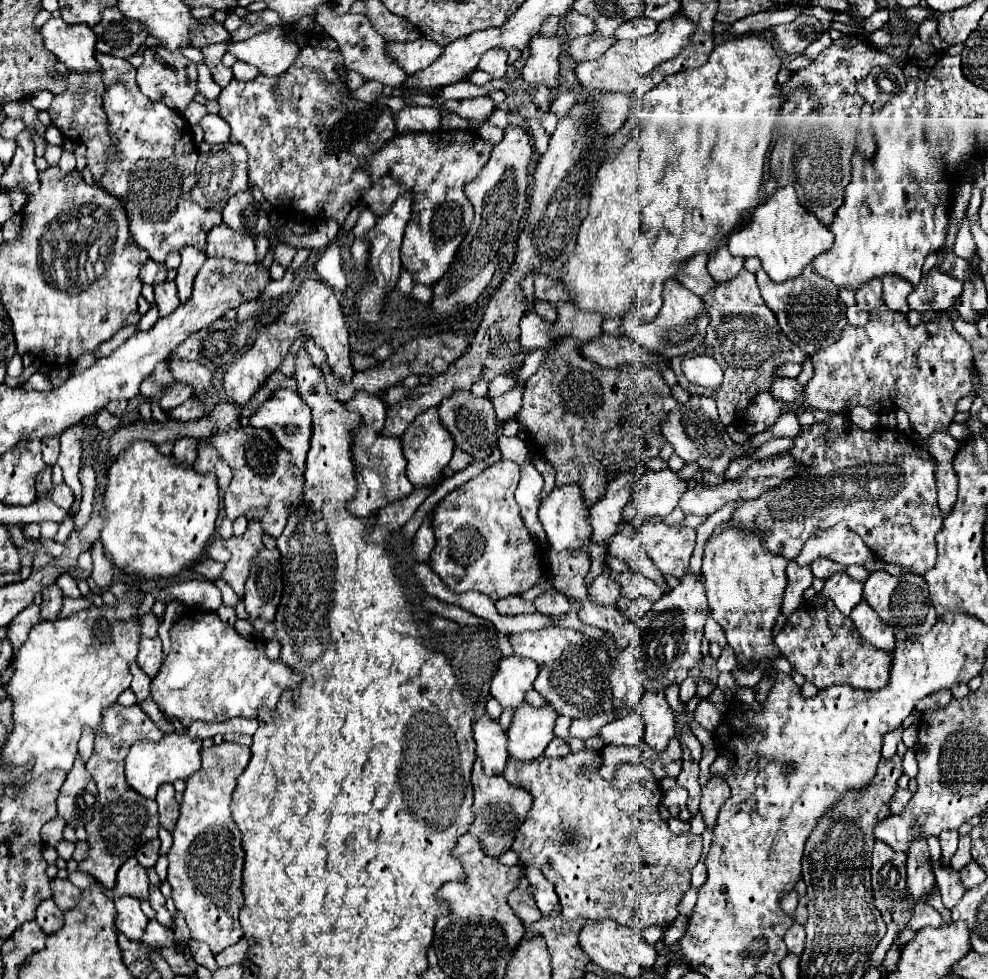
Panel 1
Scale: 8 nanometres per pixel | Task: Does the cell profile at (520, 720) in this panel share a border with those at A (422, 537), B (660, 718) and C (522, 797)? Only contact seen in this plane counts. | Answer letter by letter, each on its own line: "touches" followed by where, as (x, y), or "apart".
A: apart
B: apart
C: apart

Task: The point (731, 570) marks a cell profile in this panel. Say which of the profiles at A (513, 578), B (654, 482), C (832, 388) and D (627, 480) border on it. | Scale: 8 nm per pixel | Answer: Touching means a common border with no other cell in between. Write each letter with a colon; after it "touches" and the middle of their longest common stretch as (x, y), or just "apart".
A: apart
B: apart
C: apart
D: apart

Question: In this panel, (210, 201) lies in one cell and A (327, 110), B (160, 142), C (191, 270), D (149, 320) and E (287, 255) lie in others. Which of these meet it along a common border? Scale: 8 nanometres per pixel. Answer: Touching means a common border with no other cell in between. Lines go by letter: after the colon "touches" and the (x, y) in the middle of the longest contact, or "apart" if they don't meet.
A: touches (247, 159)
B: touches (194, 185)
C: apart
D: apart
E: apart

